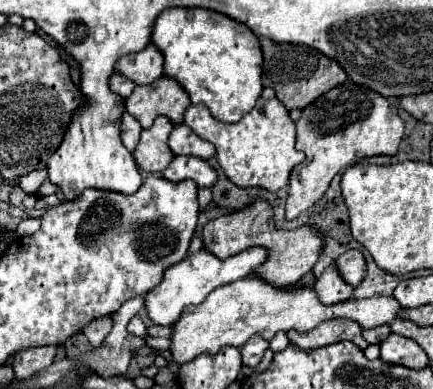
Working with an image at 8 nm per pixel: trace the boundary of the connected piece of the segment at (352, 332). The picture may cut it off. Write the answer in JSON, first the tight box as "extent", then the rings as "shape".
{"extent":[288,318,368,350],"shape":[[[334,318],[334,320],[326,320],[326,322],[318,324],[318,326],[316,326],[314,330],[310,330],[310,332],[290,330],[290,332],[288,332],[288,338],[290,338],[292,344],[302,346],[304,350],[312,350],[312,348],[336,344],[336,342],[342,342],[342,340],[350,340],[350,342],[354,342],[358,348],[366,350],[368,342],[364,342],[360,330],[362,330],[362,328],[360,328],[356,322],[352,322],[352,320]]]}

